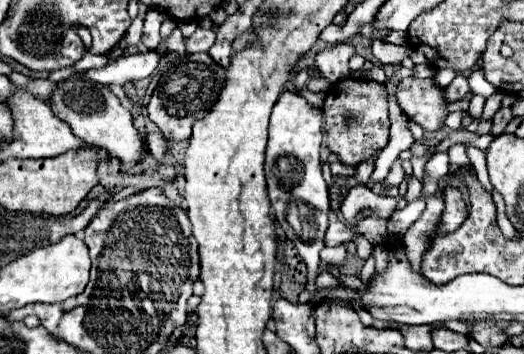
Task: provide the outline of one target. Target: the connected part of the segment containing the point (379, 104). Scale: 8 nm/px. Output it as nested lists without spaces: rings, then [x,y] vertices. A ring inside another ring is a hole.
[[[343,79],[335,87],[329,87],[323,105],[325,117],[325,143],[331,153],[339,157],[339,161],[347,167],[357,167],[363,161],[375,159],[389,141],[389,115],[387,115],[387,91],[381,83],[365,81],[365,79]]]

